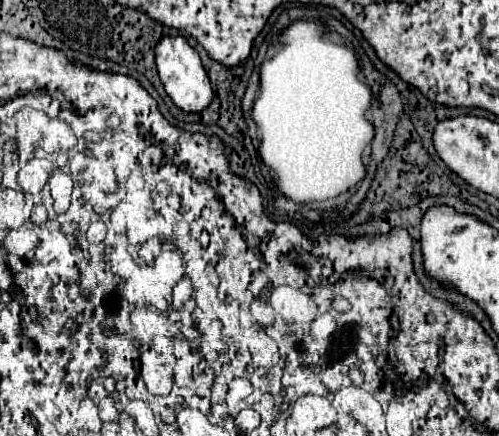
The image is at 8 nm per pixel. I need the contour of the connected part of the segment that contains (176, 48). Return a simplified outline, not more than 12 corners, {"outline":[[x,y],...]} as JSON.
{"outline":[[182,36],[160,40],[156,66],[182,112],[214,96],[198,52]]}

